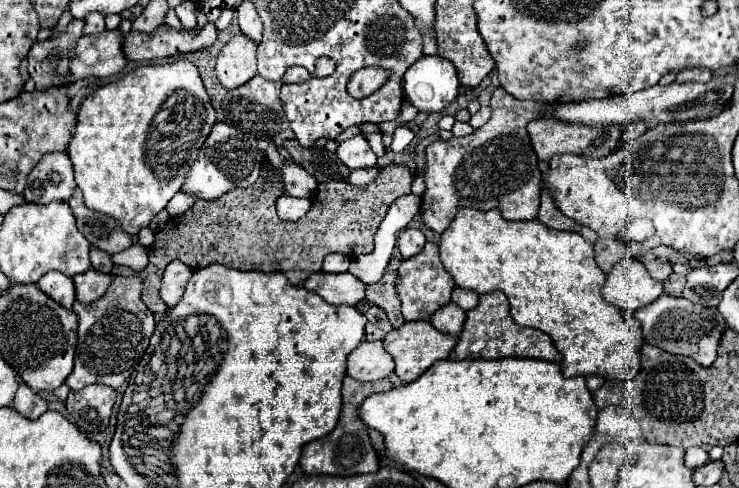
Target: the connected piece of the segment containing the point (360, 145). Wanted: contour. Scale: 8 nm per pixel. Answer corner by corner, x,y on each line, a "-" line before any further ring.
359,133
337,147
337,157
349,167
349,169
363,169
373,167
377,163
377,155
371,151
367,139

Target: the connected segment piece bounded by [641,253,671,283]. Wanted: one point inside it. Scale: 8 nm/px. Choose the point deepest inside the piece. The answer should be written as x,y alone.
660,271

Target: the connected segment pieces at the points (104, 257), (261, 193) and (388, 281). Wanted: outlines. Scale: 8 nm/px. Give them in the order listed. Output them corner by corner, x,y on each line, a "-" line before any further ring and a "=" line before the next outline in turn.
99,249
91,251
91,265
99,273
111,273
111,269
113,269
111,255
107,255
105,251
99,251
=
269,163
261,169
261,177
253,187
233,189
209,203
197,201
189,213
171,217
167,225
155,233
155,243
149,247
149,265
137,273
143,279
143,301
151,313
167,313
159,297
159,283
169,261
183,259
191,271
209,265
225,265
241,271
283,273
293,285
301,285
309,273
321,271
325,255
331,251
343,253
349,259
373,251
373,235
387,207
401,195
411,191
413,175
403,165
387,165
377,179
363,187
353,187
345,181
321,183
313,195
313,205
299,221
281,221
275,213
275,201
267,201
263,175
=
391,259
391,263
387,265
381,281
367,285
367,299
379,307
385,309
393,329
401,327
405,323
405,319
401,317
401,305
399,305
399,295
397,295
397,267
401,265
399,259

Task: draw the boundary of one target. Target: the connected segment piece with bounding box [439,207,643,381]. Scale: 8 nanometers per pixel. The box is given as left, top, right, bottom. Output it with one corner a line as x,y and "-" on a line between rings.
461,209
449,223
447,231
439,239
441,261
455,283
463,289
473,289
475,293
503,291
511,303
511,317
517,325
541,329
547,333
557,351
563,355
563,375
603,375
605,379
627,381
639,373
639,347
643,343
641,327
635,317
611,303
603,301
601,289
605,283
605,273
597,267
593,245
573,231
555,231
545,227
541,221
507,221
501,211
477,211

